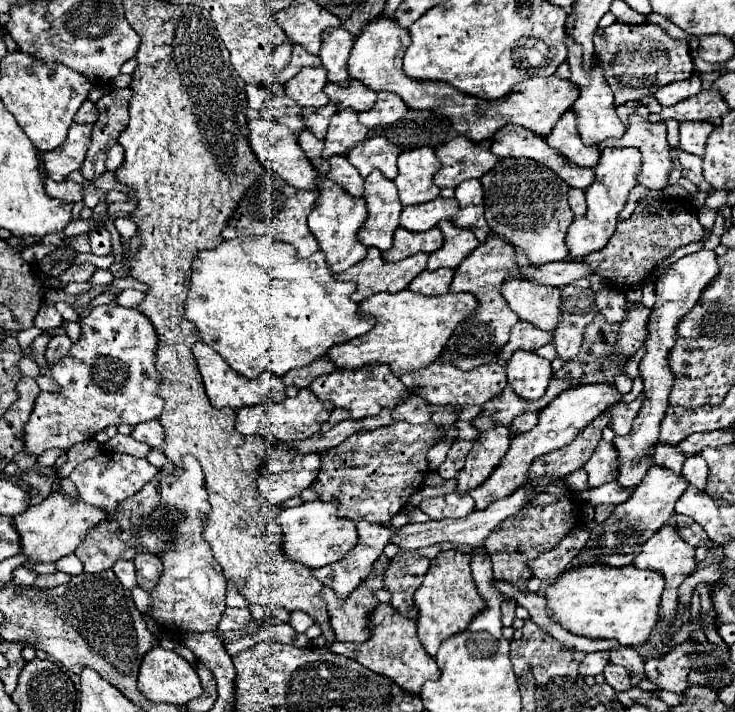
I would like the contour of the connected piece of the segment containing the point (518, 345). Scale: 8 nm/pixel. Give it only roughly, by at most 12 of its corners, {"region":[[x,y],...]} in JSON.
{"region":[[528,322],[510,330],[510,342],[498,360],[506,362],[516,350],[534,352],[552,342],[552,332],[540,332]]}

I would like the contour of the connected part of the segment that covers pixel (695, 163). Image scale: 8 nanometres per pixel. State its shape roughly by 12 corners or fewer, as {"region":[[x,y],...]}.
{"region":[[678,152],[682,176],[700,190],[710,190],[702,176],[702,158]]}

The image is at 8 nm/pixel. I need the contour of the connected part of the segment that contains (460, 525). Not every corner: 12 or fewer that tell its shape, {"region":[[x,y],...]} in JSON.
{"region":[[530,484],[456,520],[392,530],[402,550],[460,542],[478,546],[524,508]]}

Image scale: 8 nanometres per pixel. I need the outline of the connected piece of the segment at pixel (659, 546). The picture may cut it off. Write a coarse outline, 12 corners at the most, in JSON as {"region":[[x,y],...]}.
{"region":[[660,528],[632,562],[664,576],[664,632],[678,614],[678,586],[696,570],[694,546]]}

